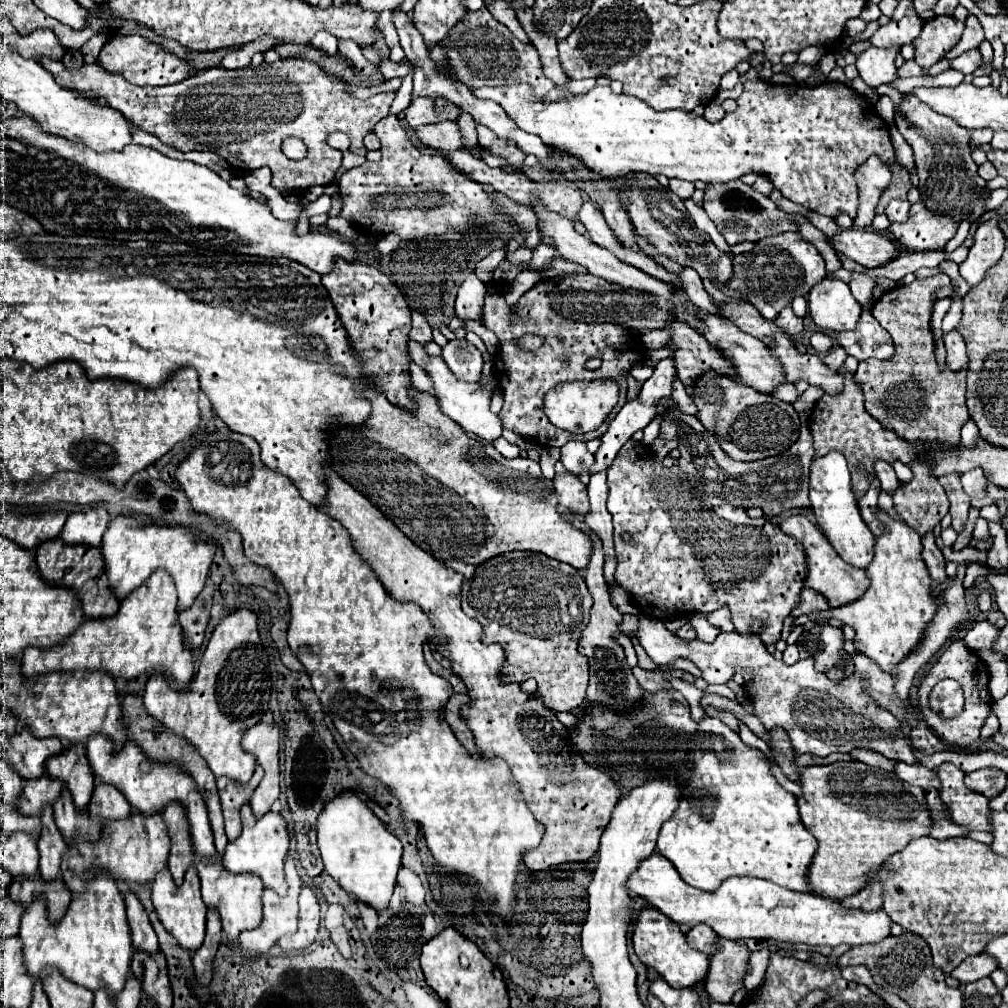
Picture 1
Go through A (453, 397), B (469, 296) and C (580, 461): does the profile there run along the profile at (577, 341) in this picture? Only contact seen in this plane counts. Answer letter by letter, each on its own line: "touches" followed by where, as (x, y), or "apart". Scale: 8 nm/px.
A: touches (501, 420)
B: touches (484, 302)
C: touches (572, 440)

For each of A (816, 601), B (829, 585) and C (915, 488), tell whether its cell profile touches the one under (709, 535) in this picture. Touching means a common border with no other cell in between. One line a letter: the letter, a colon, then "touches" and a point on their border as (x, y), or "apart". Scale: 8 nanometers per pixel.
A: touches (799, 600)
B: touches (804, 551)
C: apart

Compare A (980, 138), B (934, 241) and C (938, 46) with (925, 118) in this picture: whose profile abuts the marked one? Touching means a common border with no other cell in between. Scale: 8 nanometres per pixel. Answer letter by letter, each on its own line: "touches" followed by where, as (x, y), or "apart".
A: touches (969, 139)
B: touches (937, 212)
C: apart

